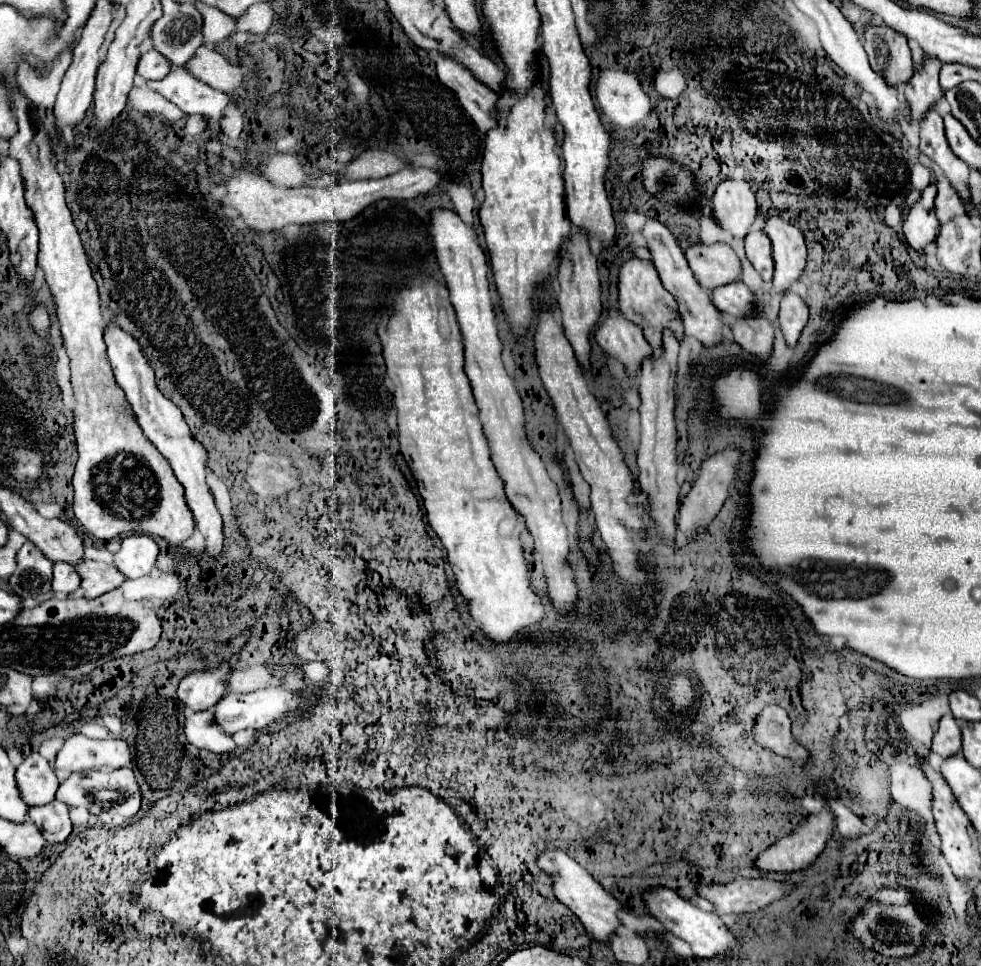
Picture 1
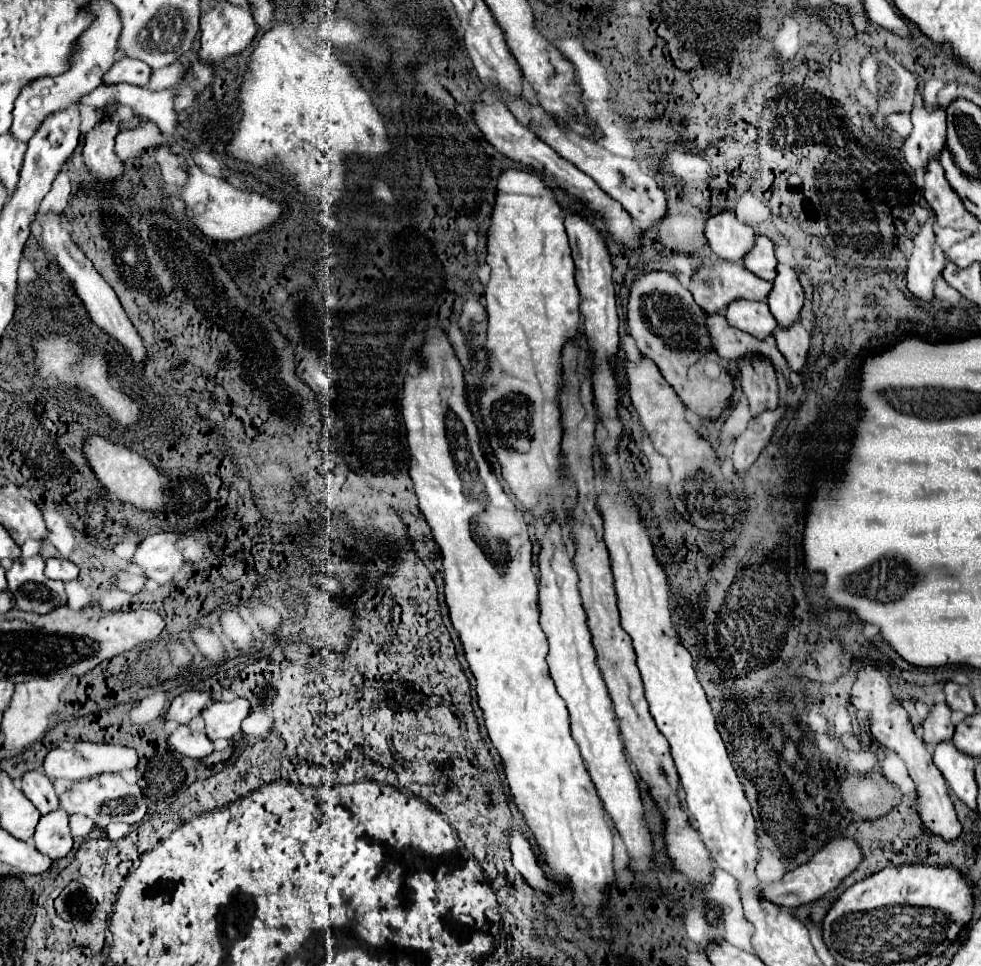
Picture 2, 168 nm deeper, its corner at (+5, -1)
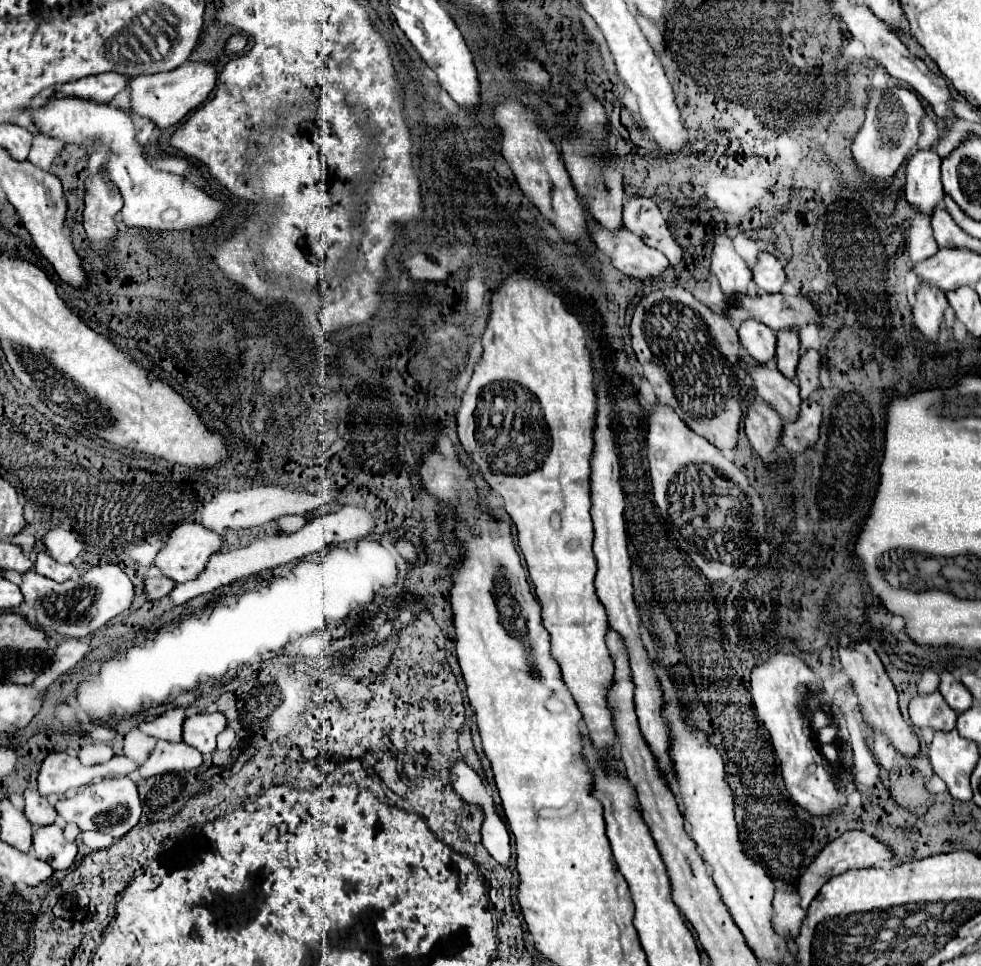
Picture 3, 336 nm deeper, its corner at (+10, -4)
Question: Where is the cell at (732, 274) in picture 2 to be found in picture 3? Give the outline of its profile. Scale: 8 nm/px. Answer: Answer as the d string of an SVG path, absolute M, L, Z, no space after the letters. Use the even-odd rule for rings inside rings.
M766 294L766 296L750 296L734 314L728 314L728 318L736 324L744 320L758 320L766 324L770 330L800 330L804 324L816 324L822 326L822 318L804 296L784 296L784 294Z

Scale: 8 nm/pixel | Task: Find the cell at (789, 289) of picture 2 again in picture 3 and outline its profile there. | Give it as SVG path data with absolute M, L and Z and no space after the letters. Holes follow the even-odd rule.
M782 332L776 334L778 336L778 370L794 380L796 378L796 368L798 368L798 360L800 360L800 342L798 342L798 334L794 332Z

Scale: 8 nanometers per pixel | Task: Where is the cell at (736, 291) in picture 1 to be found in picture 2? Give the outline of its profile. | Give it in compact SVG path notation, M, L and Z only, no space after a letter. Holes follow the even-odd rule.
M735 299L727 305L725 317L733 327L751 333L757 339L765 339L769 333L777 329L775 317L771 315L765 301L749 301L749 299Z

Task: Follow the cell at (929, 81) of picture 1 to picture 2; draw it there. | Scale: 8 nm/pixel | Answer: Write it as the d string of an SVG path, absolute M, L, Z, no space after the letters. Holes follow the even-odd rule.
M915 105L911 111L911 121L913 131L903 143L903 155L913 169L921 171L929 159L939 157L939 147L945 145L945 109Z

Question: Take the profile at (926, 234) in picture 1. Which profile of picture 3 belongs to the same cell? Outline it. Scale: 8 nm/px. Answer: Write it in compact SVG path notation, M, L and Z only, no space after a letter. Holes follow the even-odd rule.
M922 286L918 288L912 314L914 314L914 326L926 340L930 342L938 340L946 306L948 306L946 296L938 294L938 290L922 290Z

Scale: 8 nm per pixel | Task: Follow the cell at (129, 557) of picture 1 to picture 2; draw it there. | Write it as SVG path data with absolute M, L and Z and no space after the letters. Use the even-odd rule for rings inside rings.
M159 533L159 535L151 535L147 539L143 539L133 555L133 563L137 567L141 567L145 573L147 573L147 579L149 581L155 581L155 583L167 583L173 579L173 575L185 565L185 559L181 555L181 551L175 547L175 541L181 539L179 533Z

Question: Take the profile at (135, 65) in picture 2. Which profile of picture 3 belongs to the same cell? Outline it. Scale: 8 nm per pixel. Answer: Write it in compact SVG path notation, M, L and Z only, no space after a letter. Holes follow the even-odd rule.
M104 72L96 76L86 76L76 82L60 84L52 90L52 96L70 96L70 98L82 98L82 100L94 100L94 102L108 102L112 96L116 96L120 90L124 90L128 78L114 72Z

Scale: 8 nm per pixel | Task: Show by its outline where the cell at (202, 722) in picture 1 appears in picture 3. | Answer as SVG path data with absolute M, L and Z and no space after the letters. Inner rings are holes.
M160 740L150 758L138 768L138 774L142 778L152 778L168 772L194 770L200 764L202 764L202 754L198 754L198 750L194 750L192 746L186 746L184 742L170 744Z

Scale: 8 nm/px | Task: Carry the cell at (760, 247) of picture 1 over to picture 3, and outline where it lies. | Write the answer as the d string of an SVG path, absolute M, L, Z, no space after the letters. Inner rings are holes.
M762 252L758 264L754 268L754 282L770 294L778 294L782 284L786 282L786 272L776 256Z

